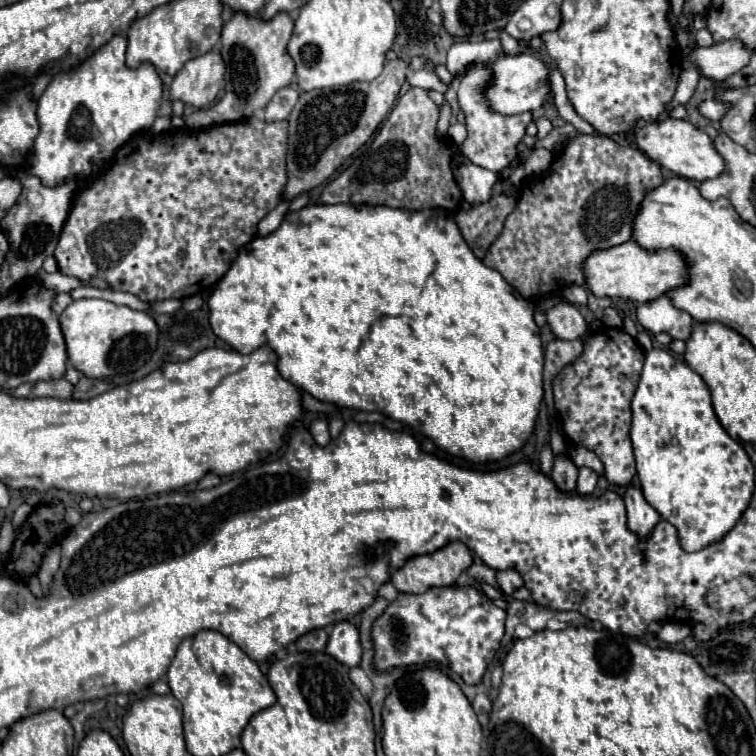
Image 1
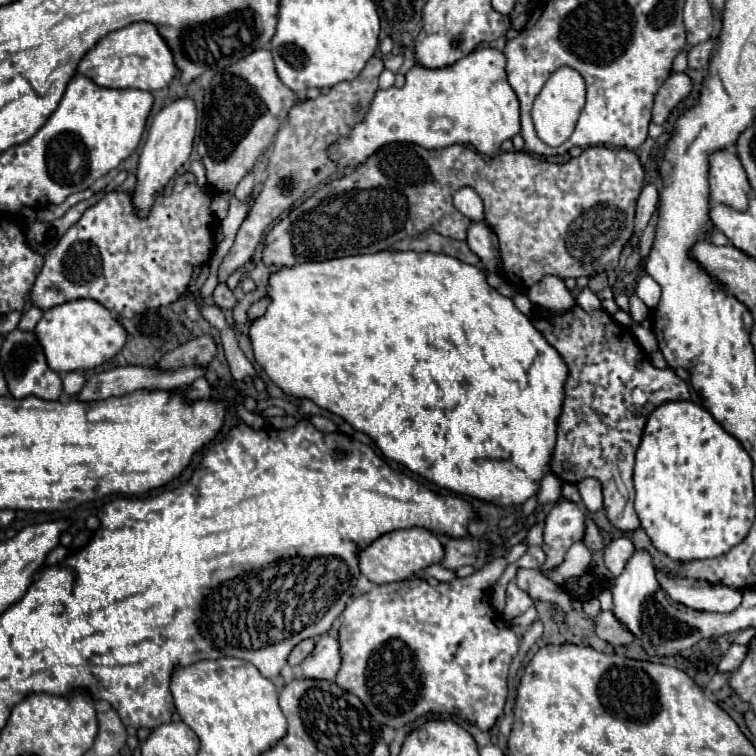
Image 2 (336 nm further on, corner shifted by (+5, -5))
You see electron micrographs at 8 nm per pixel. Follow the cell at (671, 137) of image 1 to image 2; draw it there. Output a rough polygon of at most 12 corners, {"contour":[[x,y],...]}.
{"contour":[[733,150],[711,156],[711,204],[747,210],[751,184]]}

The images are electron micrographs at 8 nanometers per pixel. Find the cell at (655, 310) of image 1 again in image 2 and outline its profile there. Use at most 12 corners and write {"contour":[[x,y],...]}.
{"contour":[[641,276],[637,296],[653,310],[661,286],[651,276]]}

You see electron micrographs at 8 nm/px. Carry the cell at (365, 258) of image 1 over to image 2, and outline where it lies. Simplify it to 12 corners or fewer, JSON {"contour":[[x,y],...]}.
{"contour":[[477,266],[281,268],[289,396],[455,494],[539,494],[567,364]]}

